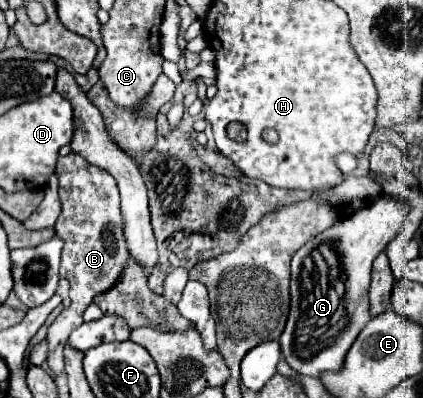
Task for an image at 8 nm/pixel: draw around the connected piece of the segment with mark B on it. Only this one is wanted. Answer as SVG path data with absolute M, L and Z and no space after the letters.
M69 154L57 160L57 178L59 178L59 200L61 214L55 224L55 232L65 240L65 252L61 254L61 278L71 282L69 298L71 306L65 308L55 322L47 328L47 364L55 374L63 370L63 348L67 344L69 334L83 324L83 312L93 302L95 296L111 290L129 260L125 236L123 236L123 216L119 208L119 190L115 178L97 166L85 164L81 156Z

